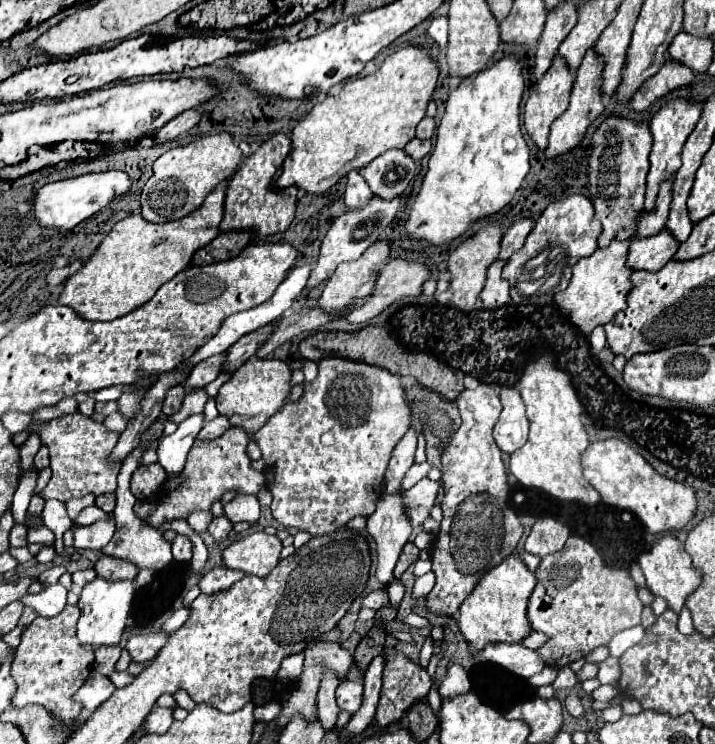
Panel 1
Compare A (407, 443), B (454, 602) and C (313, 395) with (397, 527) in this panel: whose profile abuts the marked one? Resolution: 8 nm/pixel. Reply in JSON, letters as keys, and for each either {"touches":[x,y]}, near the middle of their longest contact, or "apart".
{"A":{"touches":[391,493]},"B":"apart","C":{"touches":[375,505]}}

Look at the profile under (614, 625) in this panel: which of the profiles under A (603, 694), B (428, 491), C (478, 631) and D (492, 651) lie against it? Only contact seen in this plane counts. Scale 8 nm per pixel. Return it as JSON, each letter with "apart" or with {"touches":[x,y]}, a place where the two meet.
{"A":"apart","B":"apart","C":{"touches":[528,602]},"D":{"touches":[541,657]}}

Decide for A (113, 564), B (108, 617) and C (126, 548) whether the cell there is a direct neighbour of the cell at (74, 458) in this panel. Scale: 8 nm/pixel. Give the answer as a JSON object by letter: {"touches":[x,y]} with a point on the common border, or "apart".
{"A":"apart","B":"apart","C":{"touches":[117,476]}}

